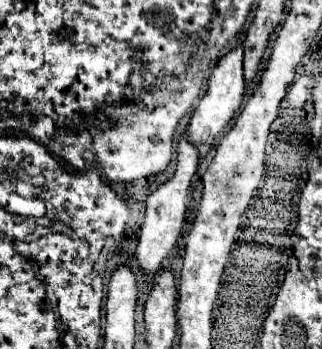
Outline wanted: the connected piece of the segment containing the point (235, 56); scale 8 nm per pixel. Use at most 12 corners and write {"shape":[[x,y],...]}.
{"shape":[[243,45],[219,59],[189,123],[201,157],[241,107]]}

